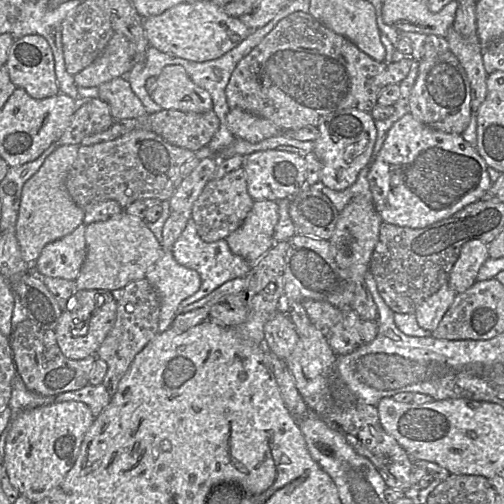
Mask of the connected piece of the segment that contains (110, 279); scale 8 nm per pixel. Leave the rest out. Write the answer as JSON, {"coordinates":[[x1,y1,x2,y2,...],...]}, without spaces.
{"coordinates":[[125,212,114,215,106,221,86,225,86,258,78,277,75,279,78,290,106,289,109,291,123,289,128,283,144,279,149,270,163,255,161,242,148,228,147,222]]}

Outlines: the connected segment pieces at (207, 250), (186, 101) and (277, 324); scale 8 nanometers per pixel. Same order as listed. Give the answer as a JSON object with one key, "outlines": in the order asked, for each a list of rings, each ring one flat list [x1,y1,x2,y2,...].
{"outlines":[[[190,219,180,237,172,248,175,260,190,269,197,271,201,278,201,285,197,292,184,299,178,308,178,313,187,312,186,306,210,294,223,283,244,276,248,276,253,265,244,258,234,254,225,239,215,242,205,242,199,236,195,223]],[[167,65,156,77,146,81,150,98,163,109,175,109,183,112,203,113,212,110,211,95,197,86,181,65]],[[276,313,264,326,264,345,275,356,286,360,298,341,295,324,287,313]]]}

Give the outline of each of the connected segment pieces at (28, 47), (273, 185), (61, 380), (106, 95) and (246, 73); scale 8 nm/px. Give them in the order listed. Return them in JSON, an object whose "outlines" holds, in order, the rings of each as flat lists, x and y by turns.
{"outlines":[[[40,35,15,39,5,67,12,83,24,89,32,98,43,99,60,93,52,49]],[[276,149,256,151,244,157,242,167,246,172,247,192,254,200,280,201,294,197,306,186,306,163,298,153]],[[27,318,13,327,9,341,16,372,29,391,51,396,79,390,89,384,96,355,81,360,65,357,58,346,54,330,41,329]],[[122,76,101,84,97,97,109,105,113,119,137,118,149,114,130,83]],[[297,11,281,19,262,41,238,62,225,88,226,99,230,109,241,109,255,114,283,130,301,129,317,125,322,118,335,111,372,111,383,88,404,80,412,64,409,57,392,62,376,61,309,13]]]}

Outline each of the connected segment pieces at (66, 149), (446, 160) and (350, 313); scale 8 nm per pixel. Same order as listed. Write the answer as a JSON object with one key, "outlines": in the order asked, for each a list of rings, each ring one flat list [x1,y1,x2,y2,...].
{"outlines":[[[79,145,59,146,23,185,15,232,27,264,33,264,48,243,63,238,84,223,84,210,73,201,66,188,66,177,77,159,78,149]],[[411,113,397,120,389,129,367,178,372,202,382,221,416,229,447,219,481,200,493,184,488,166,474,145,465,141,461,134,445,133,418,121]],[[351,307,341,310,342,319,326,335,337,356,348,354,364,344,360,334,362,320,358,314]]]}

